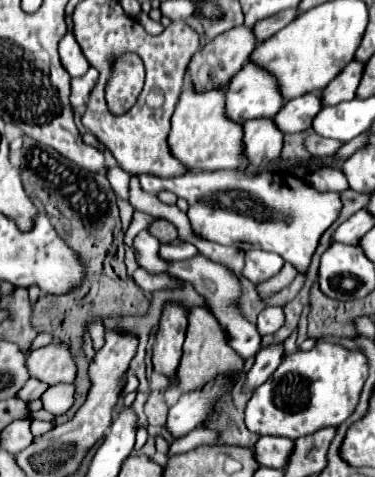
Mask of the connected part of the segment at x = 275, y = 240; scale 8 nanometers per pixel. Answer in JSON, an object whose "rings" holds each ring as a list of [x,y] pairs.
{"rings":[[[219,170],[219,172],[185,172],[183,176],[175,176],[175,178],[141,174],[139,184],[145,192],[153,196],[167,190],[167,192],[173,192],[177,198],[187,200],[189,204],[187,216],[191,220],[191,226],[205,240],[211,240],[223,246],[235,246],[235,248],[241,248],[245,244],[251,244],[253,248],[279,248],[279,256],[291,262],[301,274],[307,270],[311,262],[319,236],[333,224],[333,220],[339,216],[339,210],[341,210],[339,192],[317,192],[303,178],[297,178],[289,172],[263,172],[259,176],[251,176],[239,170],[235,172]]]}

